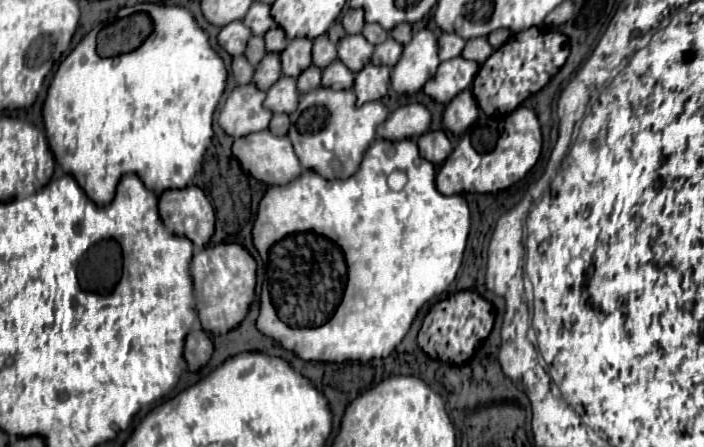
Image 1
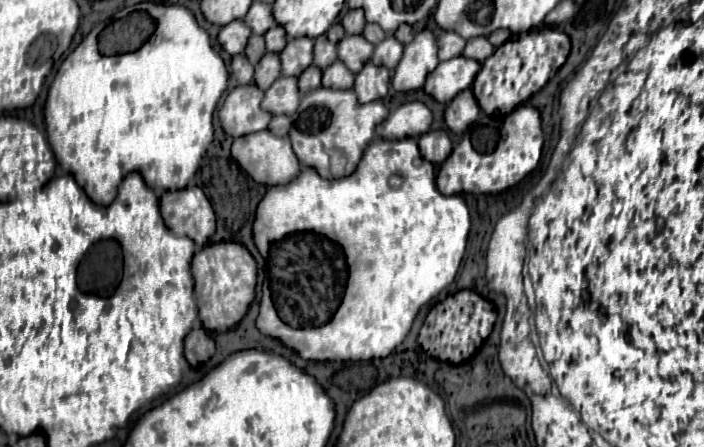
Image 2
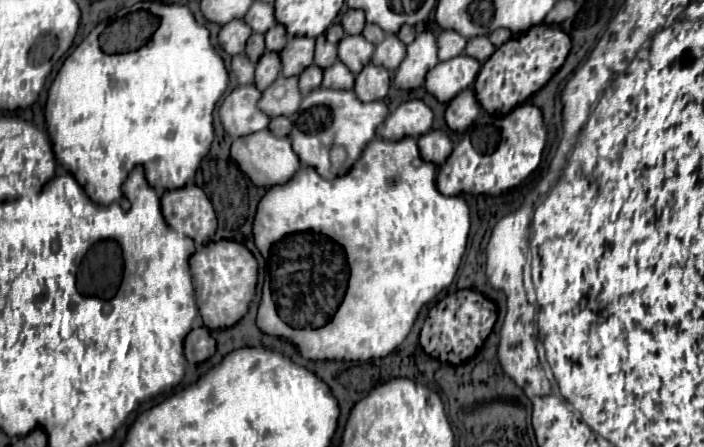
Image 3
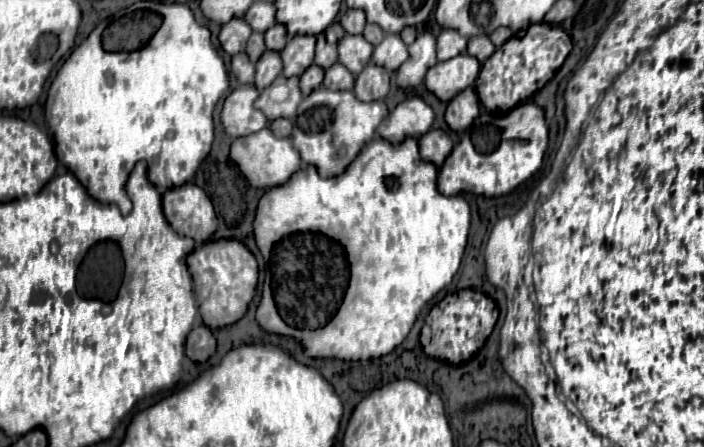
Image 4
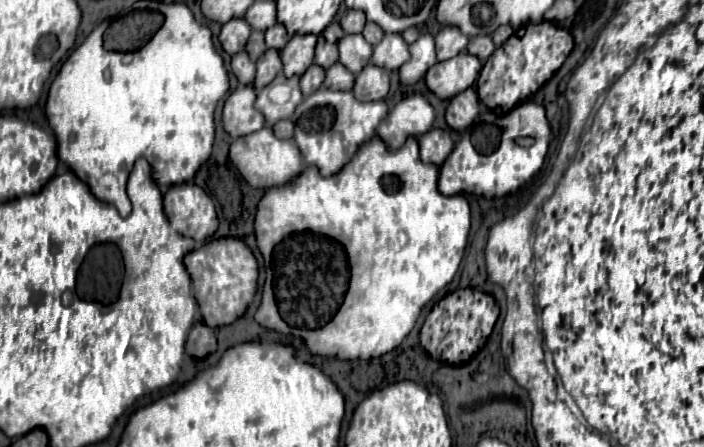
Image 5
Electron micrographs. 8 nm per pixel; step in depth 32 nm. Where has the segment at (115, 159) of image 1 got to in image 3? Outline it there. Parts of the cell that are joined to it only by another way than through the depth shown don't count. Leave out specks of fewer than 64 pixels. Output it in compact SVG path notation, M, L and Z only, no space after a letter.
M140 2L136 8L144 8L160 18L160 26L152 38L136 52L110 56L100 50L99 36L106 26L99 23L64 60L48 90L44 110L56 160L78 180L96 204L104 206L120 200L120 186L136 166L144 168L148 184L156 190L184 188L210 150L214 140L212 112L228 88L224 60L212 48L208 30L196 24L194 14L186 6Z

